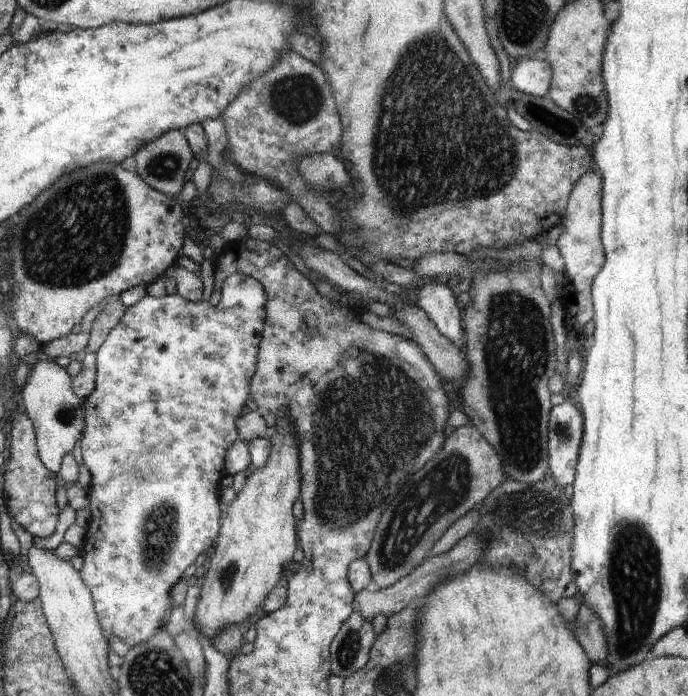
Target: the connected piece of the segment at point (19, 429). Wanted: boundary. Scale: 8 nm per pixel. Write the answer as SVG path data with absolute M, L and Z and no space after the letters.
M20 413L12 421L10 432L10 459L3 472L3 501L16 522L34 537L50 538L55 533L60 509L56 500L58 476L44 466L38 456L34 426L26 413Z

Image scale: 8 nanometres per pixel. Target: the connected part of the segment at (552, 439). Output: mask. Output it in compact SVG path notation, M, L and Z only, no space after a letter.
M564 401L551 408L548 423L548 474L564 488L573 484L582 442L583 416L577 403Z

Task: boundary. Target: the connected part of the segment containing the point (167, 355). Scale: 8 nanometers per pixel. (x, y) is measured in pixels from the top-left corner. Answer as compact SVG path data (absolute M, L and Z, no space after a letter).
M232 273L227 276L227 279L224 280L222 284L222 298L220 303L217 306L211 305L208 301L200 300L198 302L192 302L184 300L180 295L168 295L166 294L163 297L154 297L151 295L146 295L142 297L142 300L139 300L133 307L128 307L124 316L120 319L120 322L116 325L116 328L108 334L106 342L100 346L100 350L96 353L96 390L85 398L84 403L84 416L85 416L85 425L83 430L82 438L80 439L80 448L82 450L83 460L82 463L88 468L92 477L92 484L90 488L90 493L88 494L90 500L90 514L92 514L92 523L86 528L88 536L86 537L86 542L84 542L84 548L81 552L81 555L84 560L84 566L79 572L81 574L84 584L88 587L88 590L91 592L91 597L93 600L93 605L103 632L104 638L110 640L110 638L118 637L122 642L128 644L130 648L144 642L145 640L150 640L156 632L160 632L160 628L166 627L170 614L172 612L172 596L168 596L172 592L172 587L180 580L182 577L189 575L189 572L193 569L194 560L203 552L210 549L213 545L212 542L216 540L220 530L220 518L222 518L222 509L223 506L219 502L220 487L226 483L227 477L225 475L225 462L224 456L228 452L228 448L232 446L233 442L238 440L238 428L236 428L236 418L240 416L247 408L246 402L250 398L250 384L252 384L252 376L256 374L256 361L258 360L258 346L260 346L260 340L262 340L262 333L264 330L264 324L266 324L266 292L260 282L256 282L254 278L246 276L245 274Z

